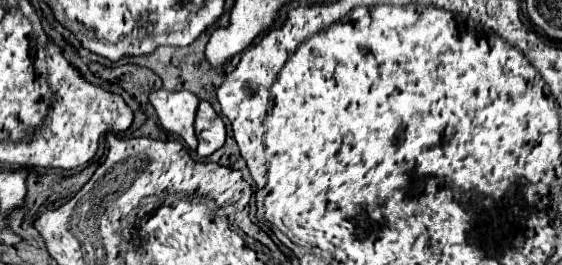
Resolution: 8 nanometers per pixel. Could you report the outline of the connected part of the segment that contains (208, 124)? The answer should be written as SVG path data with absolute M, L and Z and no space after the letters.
M202 101L196 113L196 135L198 135L198 149L200 157L208 157L218 151L226 141L226 125L222 117L214 111L208 101Z

